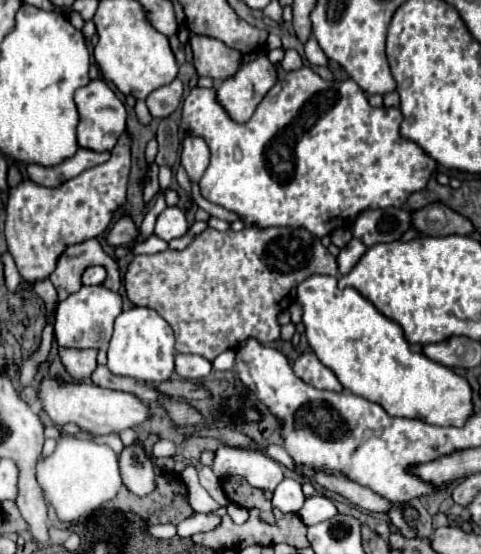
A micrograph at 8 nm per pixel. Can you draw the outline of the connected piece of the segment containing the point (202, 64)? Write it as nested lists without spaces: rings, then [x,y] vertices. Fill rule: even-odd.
[[[190,36],[194,54],[194,68],[198,76],[210,76],[214,80],[226,80],[240,68],[240,52],[234,52],[220,40],[208,36]]]

